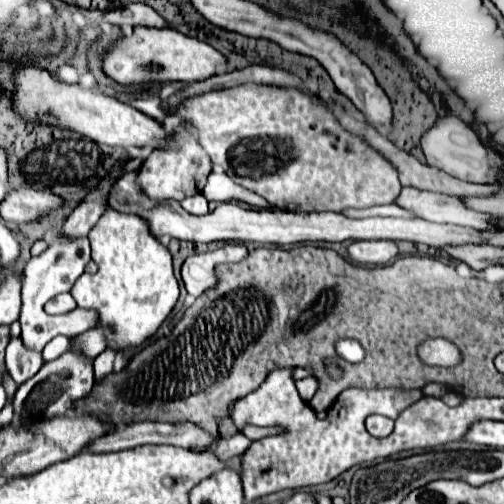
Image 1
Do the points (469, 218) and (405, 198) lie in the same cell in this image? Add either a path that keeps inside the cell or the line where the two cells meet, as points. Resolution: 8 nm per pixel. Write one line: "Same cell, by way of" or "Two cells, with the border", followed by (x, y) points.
Same cell, by way of (437, 210)

